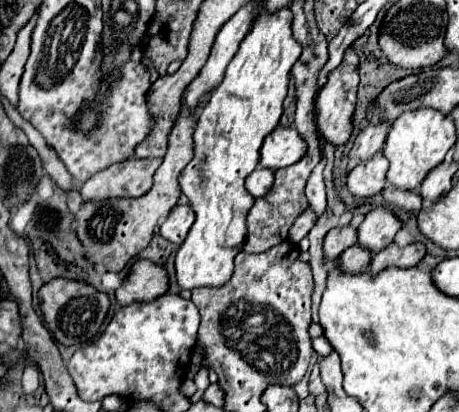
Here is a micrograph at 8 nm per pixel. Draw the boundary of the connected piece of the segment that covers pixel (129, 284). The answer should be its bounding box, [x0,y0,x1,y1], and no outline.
[117,260,169,306]

